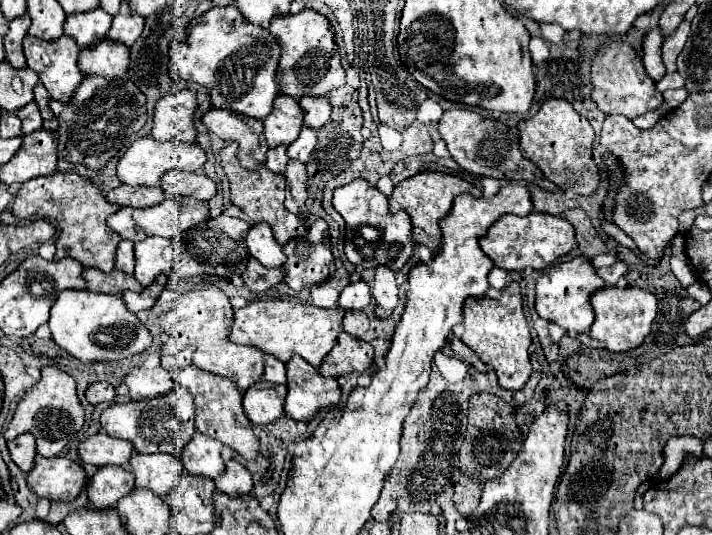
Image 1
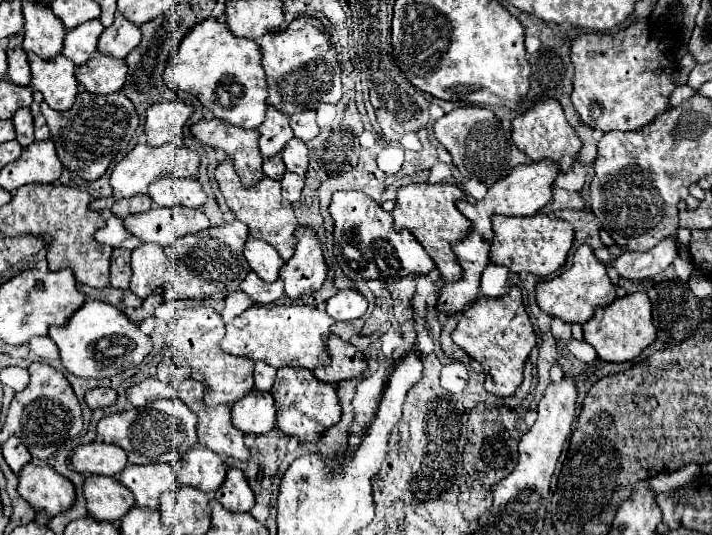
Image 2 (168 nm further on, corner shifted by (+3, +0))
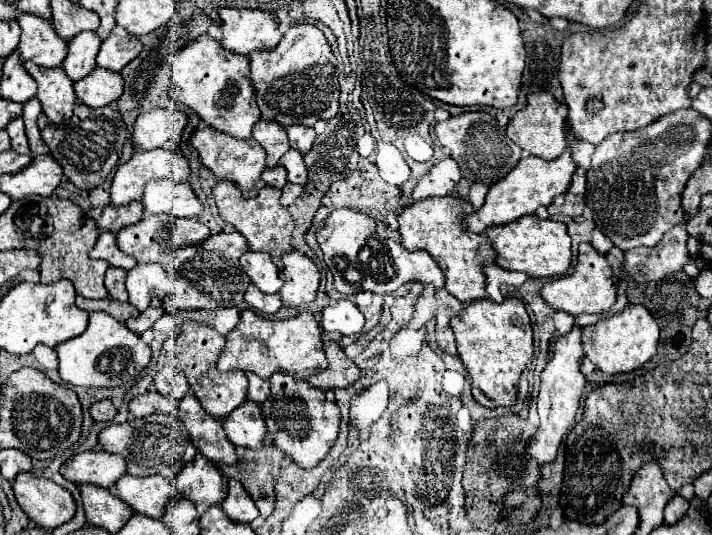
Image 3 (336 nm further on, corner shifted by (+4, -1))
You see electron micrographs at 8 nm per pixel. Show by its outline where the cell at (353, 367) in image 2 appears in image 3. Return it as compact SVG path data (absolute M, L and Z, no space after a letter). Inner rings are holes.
M326 342L324 352L328 358L328 368L316 376L310 376L308 382L320 390L344 388L354 384L360 378L360 368L344 354L336 342Z

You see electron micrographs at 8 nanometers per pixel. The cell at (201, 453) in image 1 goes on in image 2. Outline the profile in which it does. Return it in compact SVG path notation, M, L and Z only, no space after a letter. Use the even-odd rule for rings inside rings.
M199 443L181 461L175 461L173 469L179 485L197 487L205 493L215 493L225 481L223 459Z

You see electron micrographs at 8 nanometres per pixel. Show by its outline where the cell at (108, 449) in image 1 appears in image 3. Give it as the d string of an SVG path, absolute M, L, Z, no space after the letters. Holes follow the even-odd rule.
M94 448L88 452L74 454L62 466L62 476L74 484L96 484L102 488L112 488L120 476L126 474L124 458L118 454L108 454L106 450Z

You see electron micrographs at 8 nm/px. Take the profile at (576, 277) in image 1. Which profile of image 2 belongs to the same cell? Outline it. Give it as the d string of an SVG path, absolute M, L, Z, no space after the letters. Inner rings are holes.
M581 245L577 251L575 251L575 257L573 257L573 265L563 271L561 275L553 277L553 279L543 279L537 283L537 305L553 315L553 317L559 317L567 323L587 323L595 309L597 307L607 307L615 301L615 287L607 275L607 269L605 265L593 255L593 249L589 245Z

